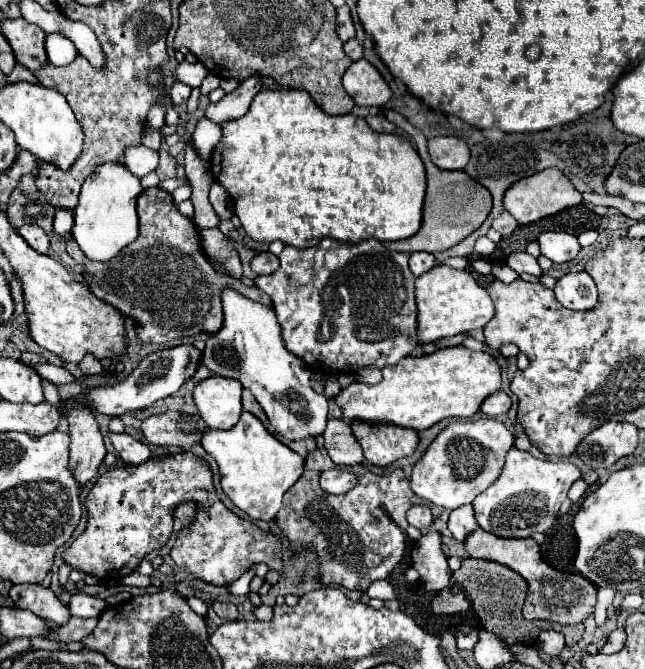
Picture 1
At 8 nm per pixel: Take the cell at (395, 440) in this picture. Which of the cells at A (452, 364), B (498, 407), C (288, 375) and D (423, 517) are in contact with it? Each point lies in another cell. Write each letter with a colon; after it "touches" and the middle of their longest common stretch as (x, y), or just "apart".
A: touches (385, 422)
B: apart
C: apart
D: apart

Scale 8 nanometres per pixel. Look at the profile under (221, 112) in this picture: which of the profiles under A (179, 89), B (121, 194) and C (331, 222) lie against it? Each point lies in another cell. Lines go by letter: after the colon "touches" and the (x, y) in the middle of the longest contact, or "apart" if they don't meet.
A: apart
B: apart
C: touches (246, 111)

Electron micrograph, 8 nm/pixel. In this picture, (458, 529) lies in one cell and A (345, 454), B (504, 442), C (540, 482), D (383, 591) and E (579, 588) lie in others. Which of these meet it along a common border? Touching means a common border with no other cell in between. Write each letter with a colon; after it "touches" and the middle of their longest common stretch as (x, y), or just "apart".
A: apart
B: touches (461, 506)
C: touches (474, 515)
D: apart
E: touches (469, 534)

